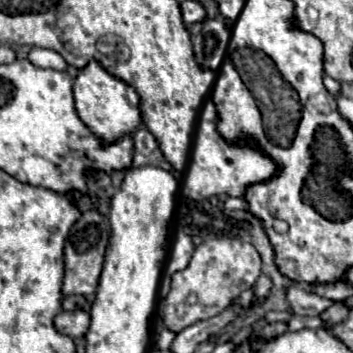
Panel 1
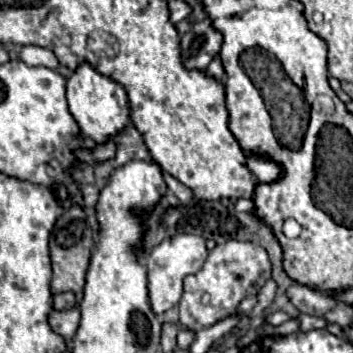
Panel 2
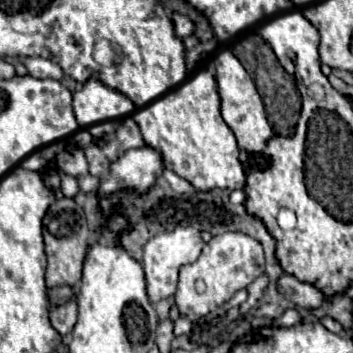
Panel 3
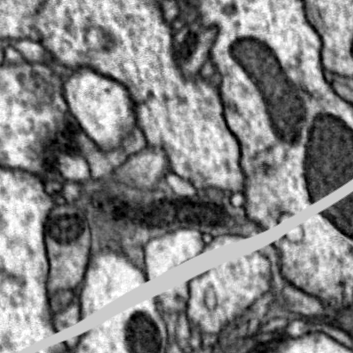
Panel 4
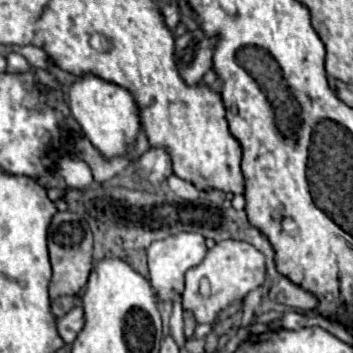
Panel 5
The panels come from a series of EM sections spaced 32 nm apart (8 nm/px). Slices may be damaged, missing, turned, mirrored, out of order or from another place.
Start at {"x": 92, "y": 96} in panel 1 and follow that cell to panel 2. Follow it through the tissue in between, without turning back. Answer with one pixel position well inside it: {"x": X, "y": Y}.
{"x": 101, "y": 107}

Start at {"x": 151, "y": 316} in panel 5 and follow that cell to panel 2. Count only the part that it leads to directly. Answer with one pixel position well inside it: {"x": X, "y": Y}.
{"x": 118, "y": 336}

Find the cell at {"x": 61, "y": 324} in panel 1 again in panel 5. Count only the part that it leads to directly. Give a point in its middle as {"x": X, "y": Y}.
{"x": 70, "y": 327}

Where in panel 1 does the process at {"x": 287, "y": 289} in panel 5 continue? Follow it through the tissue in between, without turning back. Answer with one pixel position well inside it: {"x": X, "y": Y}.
{"x": 303, "y": 302}

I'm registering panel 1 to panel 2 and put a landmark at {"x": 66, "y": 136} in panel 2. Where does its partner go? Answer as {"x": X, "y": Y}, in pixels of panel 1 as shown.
{"x": 75, "y": 138}

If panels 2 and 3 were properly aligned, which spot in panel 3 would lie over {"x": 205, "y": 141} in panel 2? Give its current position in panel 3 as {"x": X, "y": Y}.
{"x": 200, "y": 133}

